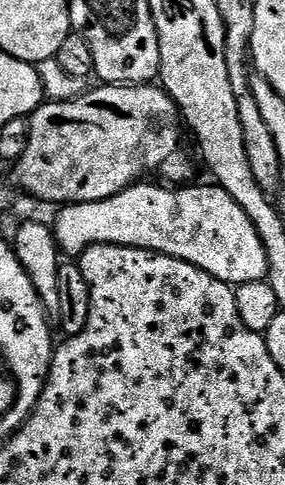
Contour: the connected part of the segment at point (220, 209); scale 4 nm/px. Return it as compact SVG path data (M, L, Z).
M135 183L123 193L103 201L61 206L57 210L58 218L52 222L59 250L78 259L93 245L123 245L192 263L231 287L266 280L264 243L260 243L252 219L244 215L244 207L240 207L228 191L216 183L185 187L146 184Z

